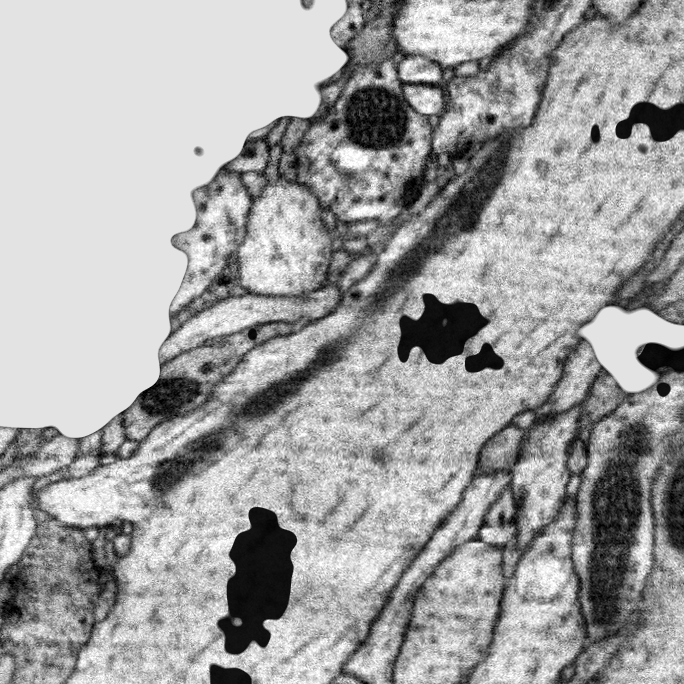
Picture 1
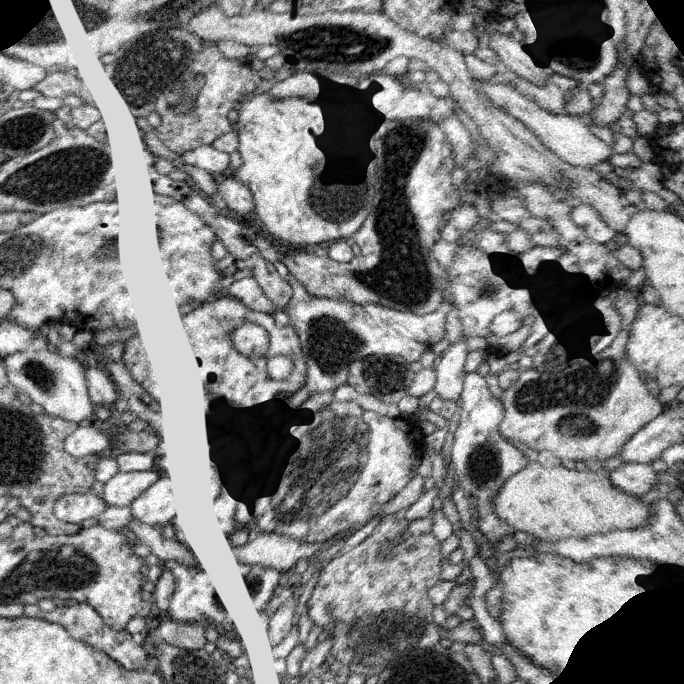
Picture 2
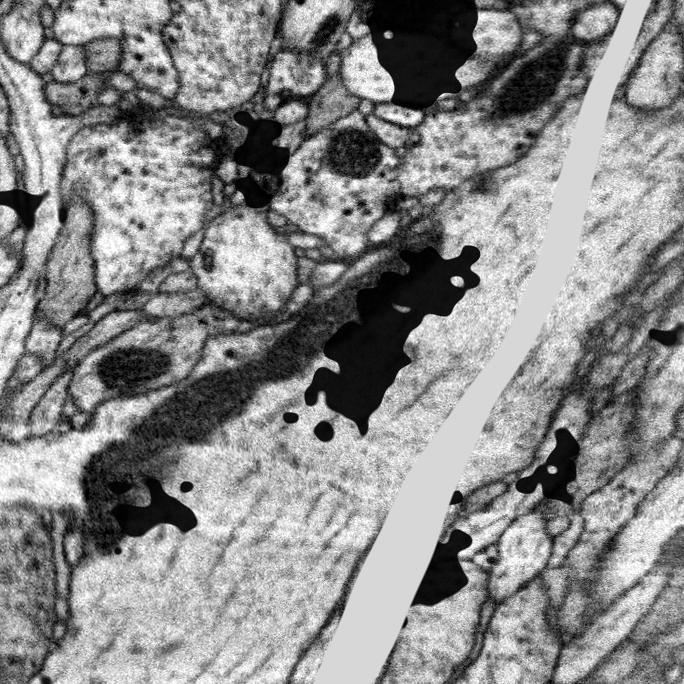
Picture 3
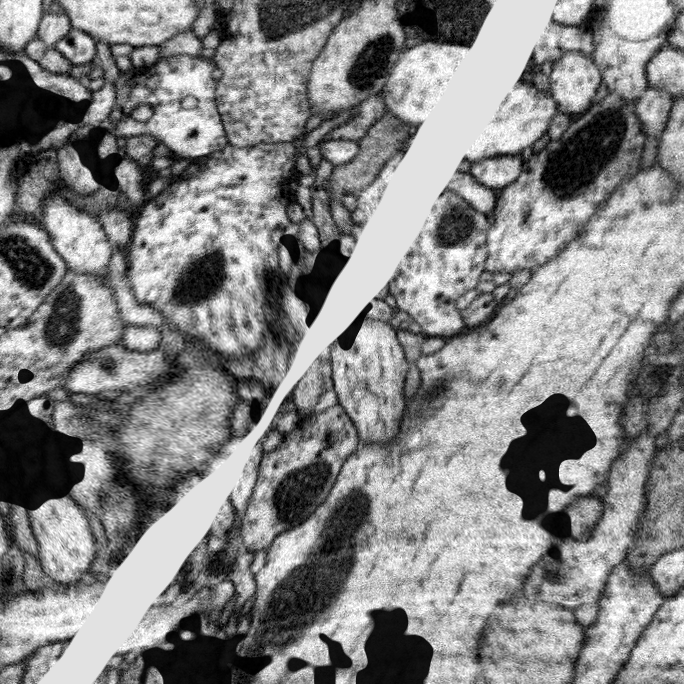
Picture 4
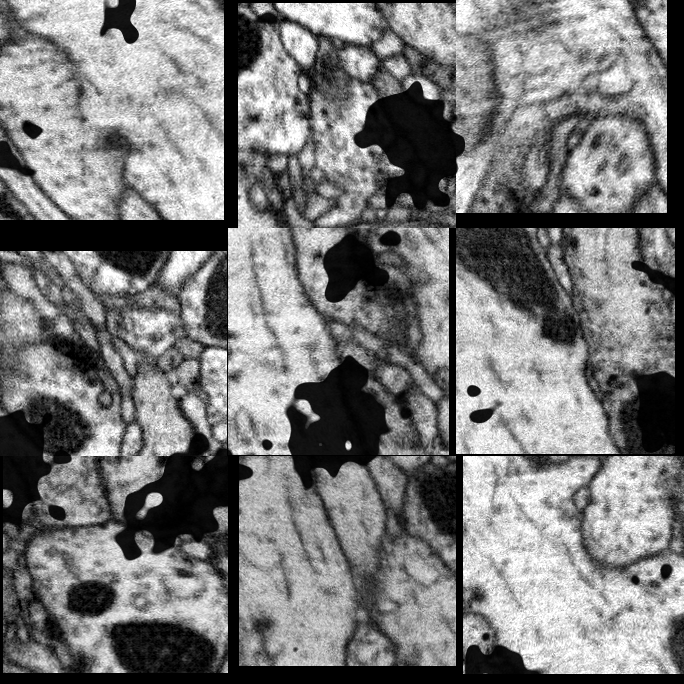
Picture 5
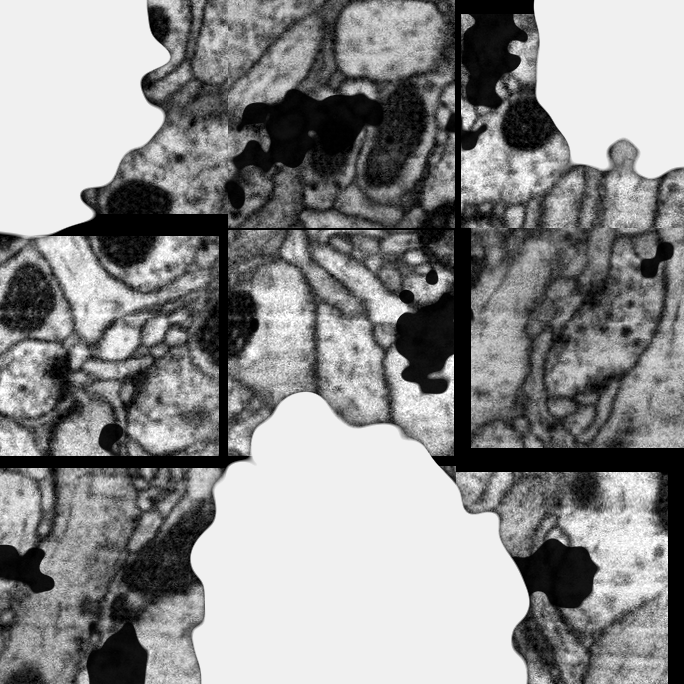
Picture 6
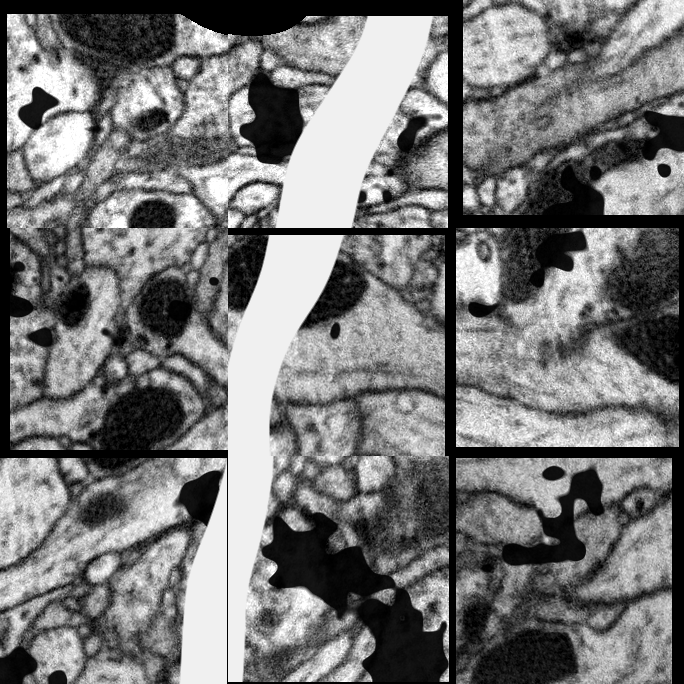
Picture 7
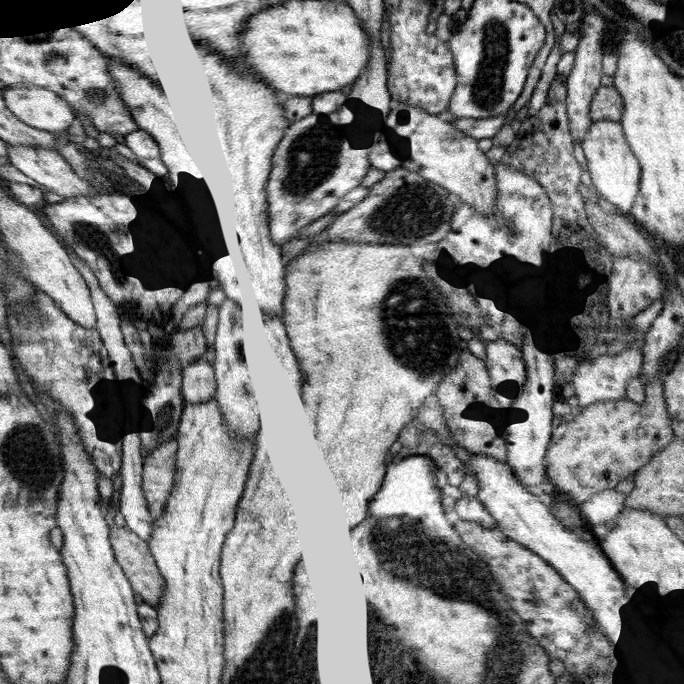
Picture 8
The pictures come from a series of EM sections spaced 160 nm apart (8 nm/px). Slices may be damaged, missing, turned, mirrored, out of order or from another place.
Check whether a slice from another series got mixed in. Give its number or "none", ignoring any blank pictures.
2

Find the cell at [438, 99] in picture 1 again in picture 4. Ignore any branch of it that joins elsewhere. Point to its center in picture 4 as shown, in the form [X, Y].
[482, 201]

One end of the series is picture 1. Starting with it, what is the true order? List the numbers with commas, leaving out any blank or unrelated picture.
1, 3, 4, 5, 6, 7, 8

